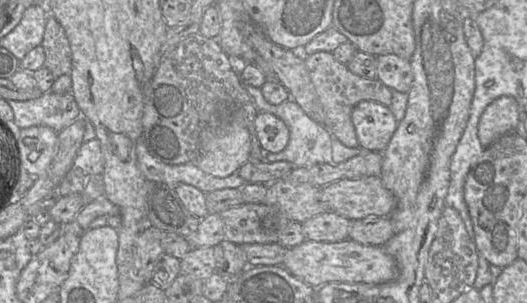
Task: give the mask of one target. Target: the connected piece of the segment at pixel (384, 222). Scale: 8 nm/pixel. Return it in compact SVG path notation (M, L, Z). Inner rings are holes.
M368 216L351 220L349 239L363 245L382 247L393 235L389 216Z

